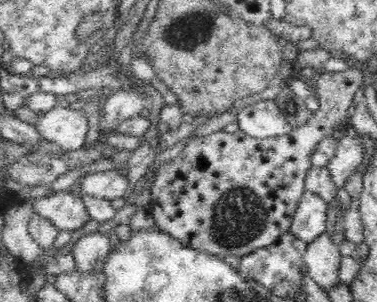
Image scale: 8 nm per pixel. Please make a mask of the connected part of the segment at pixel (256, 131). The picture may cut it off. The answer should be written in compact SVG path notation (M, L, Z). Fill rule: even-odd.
M271 99L244 107L237 113L236 121L243 132L259 139L287 135L294 128Z

